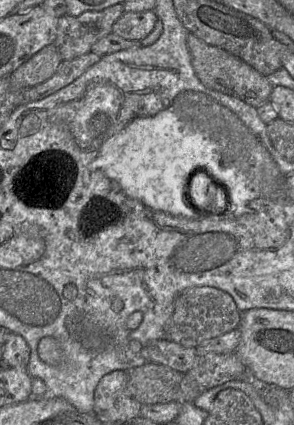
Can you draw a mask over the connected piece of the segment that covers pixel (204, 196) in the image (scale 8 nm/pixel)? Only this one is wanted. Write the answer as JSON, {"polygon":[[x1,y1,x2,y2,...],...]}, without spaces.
{"polygon":[[198,173,188,179,186,198,200,212,206,214,221,214,224,212,225,195,221,189,223,184,214,181,204,173]]}

